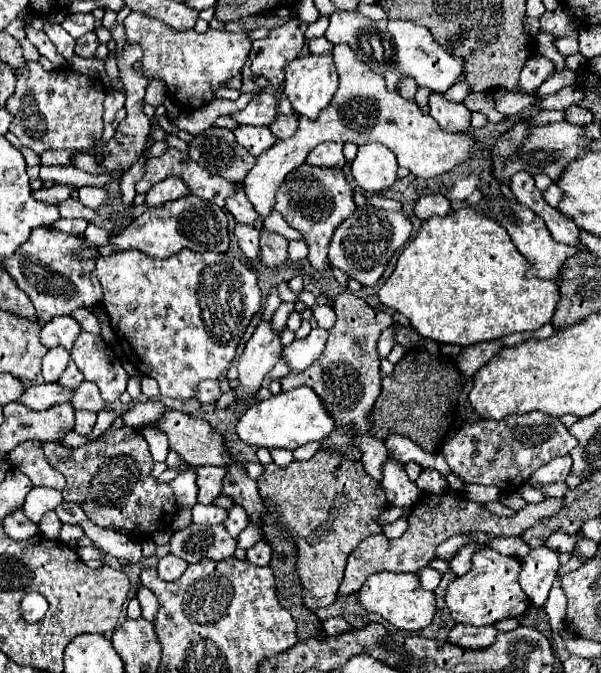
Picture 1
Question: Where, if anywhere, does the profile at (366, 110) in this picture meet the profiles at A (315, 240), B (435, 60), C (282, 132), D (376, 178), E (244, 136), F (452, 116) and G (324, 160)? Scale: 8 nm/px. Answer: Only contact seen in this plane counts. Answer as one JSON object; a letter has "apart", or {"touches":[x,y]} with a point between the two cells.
{"A":{"touches":[283,182]},"B":{"touches":[367,66]},"C":{"touches":[293,134]},"D":{"touches":[384,146]},"E":{"touches":[267,148]},"F":{"touches":[442,129]},"G":{"touches":[319,144]}}

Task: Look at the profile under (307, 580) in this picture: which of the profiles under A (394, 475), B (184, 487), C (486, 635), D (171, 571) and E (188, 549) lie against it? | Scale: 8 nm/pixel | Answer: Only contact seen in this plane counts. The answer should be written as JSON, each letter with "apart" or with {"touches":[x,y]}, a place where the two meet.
{"A":{"touches":[383,493]},"B":"apart","C":"apart","D":"apart","E":"apart"}

